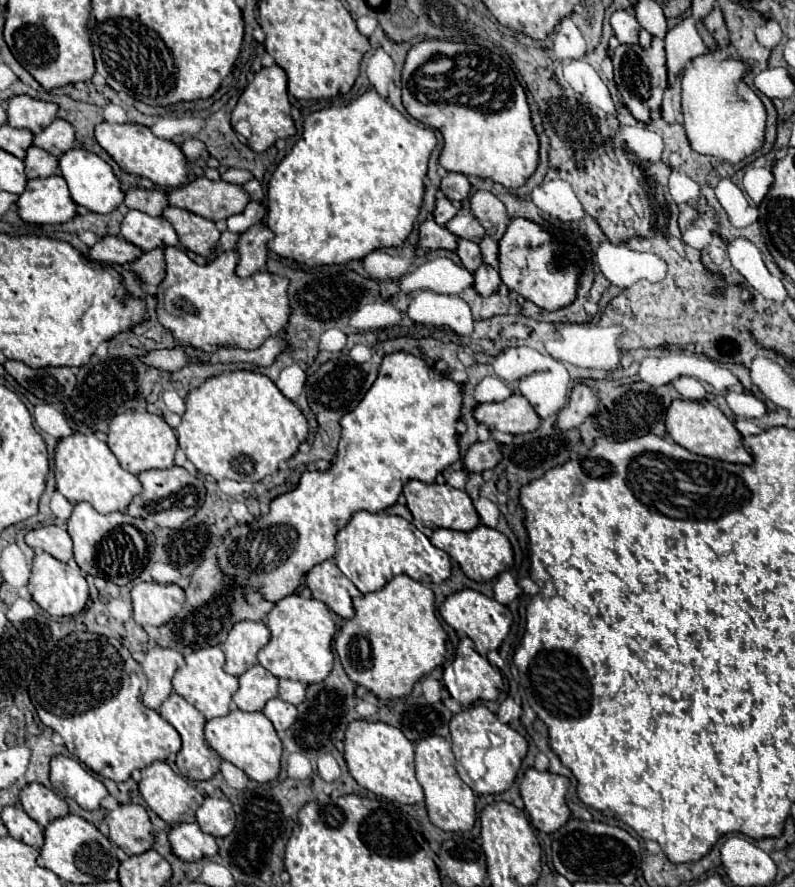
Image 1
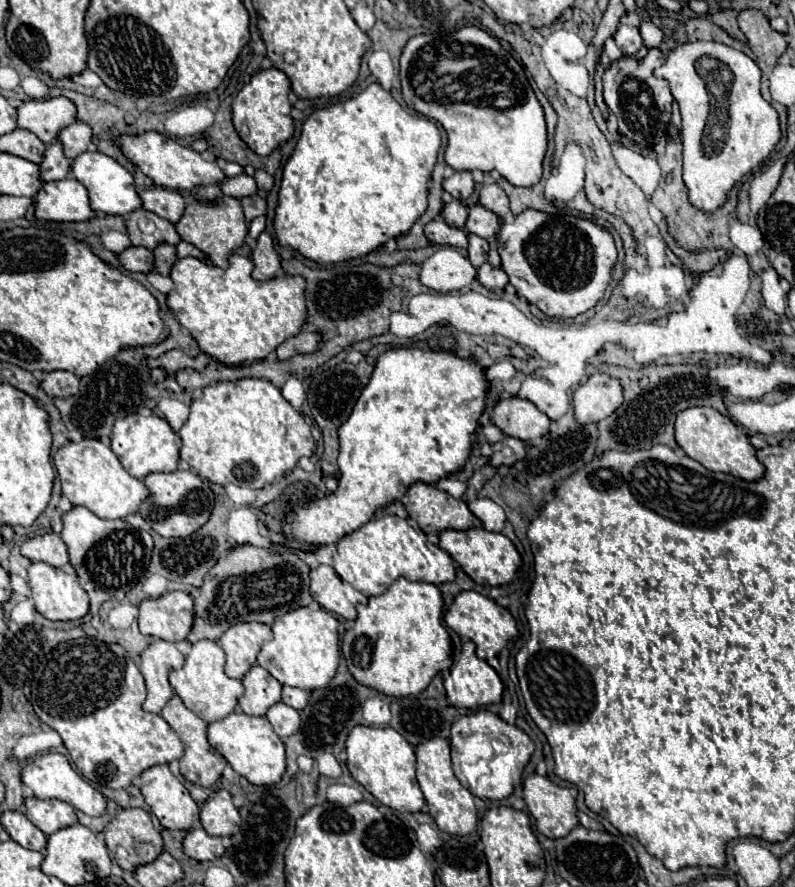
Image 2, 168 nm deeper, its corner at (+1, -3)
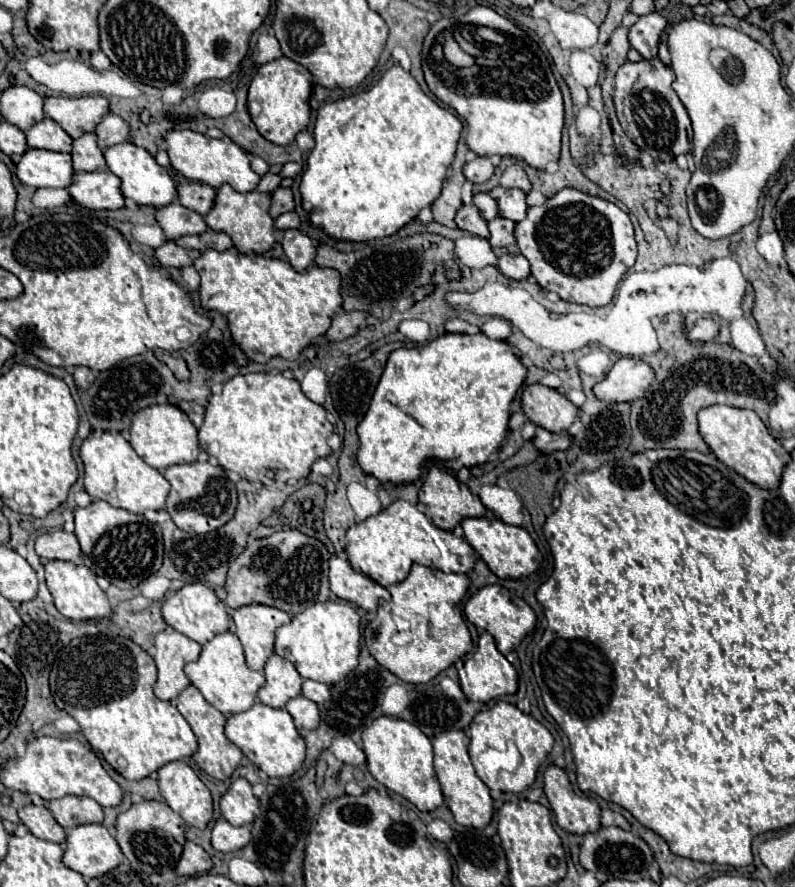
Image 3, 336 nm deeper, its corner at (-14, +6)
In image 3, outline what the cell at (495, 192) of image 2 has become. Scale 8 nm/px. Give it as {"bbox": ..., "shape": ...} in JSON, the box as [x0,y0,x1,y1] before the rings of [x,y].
{"bbox":[501,164,531,192],"shape":[[[511,164],[505,168],[503,176],[501,176],[501,186],[503,188],[521,188],[523,192],[531,190],[531,182],[527,172],[519,166],[519,164]]]}

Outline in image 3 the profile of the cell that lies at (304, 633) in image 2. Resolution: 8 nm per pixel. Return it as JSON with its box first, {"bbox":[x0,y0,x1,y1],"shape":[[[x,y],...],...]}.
{"bbox":[275,600,361,686],"shape":[[[343,600],[313,604],[275,632],[275,652],[293,662],[303,678],[333,686],[347,678],[359,664],[361,616],[349,602]]]}

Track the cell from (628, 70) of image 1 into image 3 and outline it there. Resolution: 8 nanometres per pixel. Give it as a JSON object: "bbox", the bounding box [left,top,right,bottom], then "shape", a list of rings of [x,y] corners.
{"bbox":[615,58,691,162],"shape":[[[659,58],[625,62],[615,74],[615,112],[627,138],[637,144],[637,148],[649,154],[653,160],[665,162],[675,160],[679,154],[691,152],[691,120],[681,100],[671,88],[675,76],[669,66],[663,66]]]}

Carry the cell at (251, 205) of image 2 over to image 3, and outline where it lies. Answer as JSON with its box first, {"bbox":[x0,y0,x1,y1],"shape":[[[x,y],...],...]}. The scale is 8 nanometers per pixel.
{"bbox":[271,188,295,218],"shape":[[[277,188],[273,192],[273,204],[271,204],[271,216],[277,218],[285,212],[293,212],[295,210],[295,200],[293,200],[293,192],[291,188]]]}

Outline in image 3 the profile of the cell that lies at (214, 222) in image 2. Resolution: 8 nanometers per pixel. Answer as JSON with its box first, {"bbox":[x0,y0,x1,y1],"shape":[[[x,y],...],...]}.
{"bbox":[205,184,275,254],"shape":[[[223,184],[221,188],[217,188],[215,208],[211,208],[211,212],[205,216],[205,220],[211,230],[227,232],[231,236],[235,248],[239,248],[239,252],[265,254],[267,250],[271,250],[275,246],[275,234],[273,234],[275,220],[269,216],[269,206],[271,206],[271,192],[263,194],[263,192],[253,190],[253,192],[241,194],[241,192],[233,190],[229,184]]]}

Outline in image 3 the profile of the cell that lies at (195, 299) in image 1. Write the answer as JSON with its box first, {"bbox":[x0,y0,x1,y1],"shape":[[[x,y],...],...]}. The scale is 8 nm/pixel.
{"bbox":[193,248,343,360],"shape":[[[229,248],[225,252],[205,250],[193,266],[201,276],[199,296],[203,308],[219,310],[227,316],[231,324],[231,336],[235,336],[235,344],[239,344],[247,356],[257,354],[263,356],[263,360],[275,356],[297,360],[313,338],[319,338],[329,330],[333,316],[343,304],[341,274],[333,268],[311,266],[307,272],[295,272],[287,260],[265,258],[261,254],[241,254],[237,248]]]}

